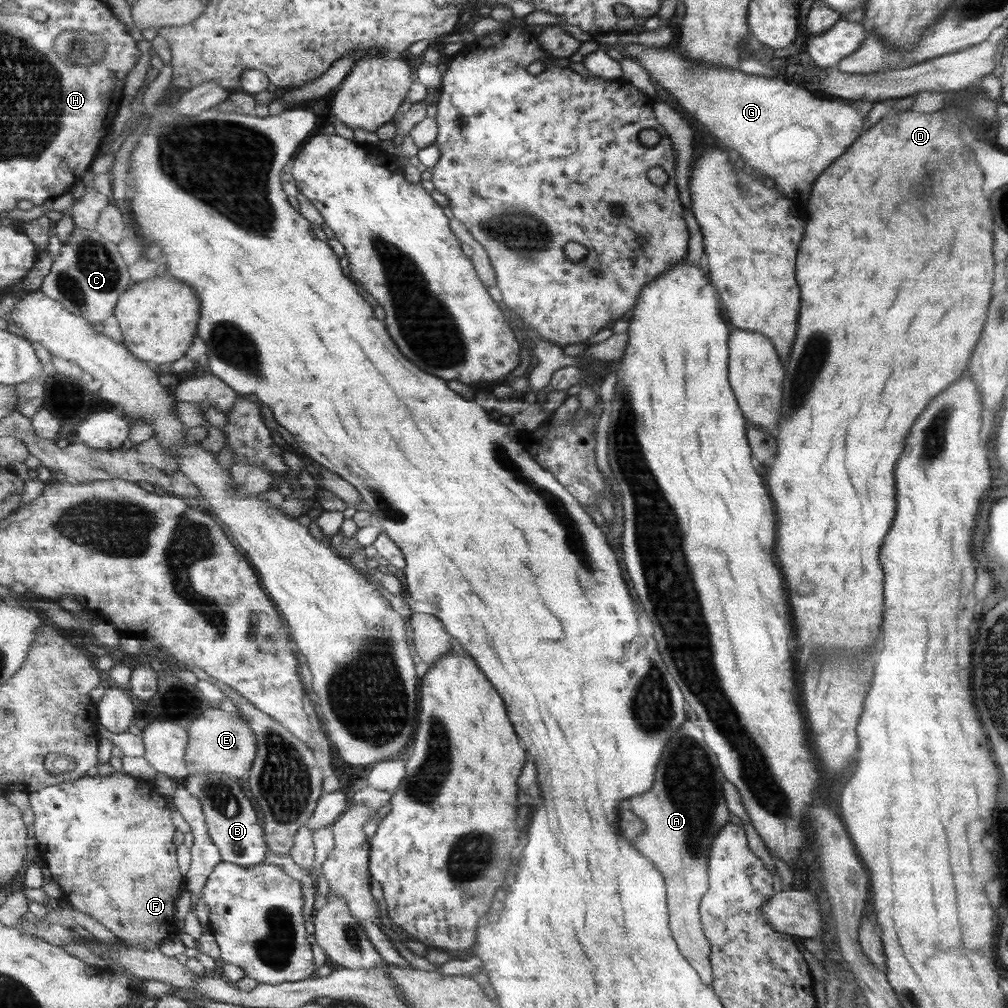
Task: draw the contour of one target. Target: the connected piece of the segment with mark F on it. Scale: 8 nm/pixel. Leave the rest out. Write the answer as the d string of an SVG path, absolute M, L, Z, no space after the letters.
M115 772L107 776L100 774L84 776L75 781L67 781L55 786L42 788L37 792L30 793L31 809L35 819L33 821L35 837L39 843L39 852L43 863L53 875L54 880L60 886L62 896L67 898L77 910L96 918L109 930L116 933L117 937L129 947L139 948L145 951L159 949L162 942L177 936L177 901L185 886L185 875L181 872L178 861L178 846L173 844L175 836L175 824L171 820L171 810L166 797L160 794L152 782L138 779L125 772Z

